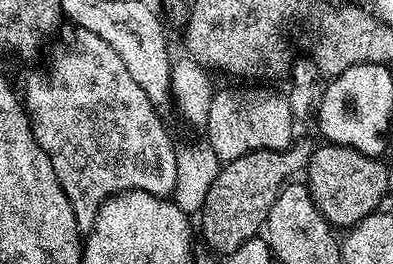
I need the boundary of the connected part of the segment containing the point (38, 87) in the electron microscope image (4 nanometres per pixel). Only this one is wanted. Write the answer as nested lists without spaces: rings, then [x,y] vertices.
[[[81,30],[66,31],[63,32],[63,35],[65,34],[64,44],[53,53],[52,64],[49,65],[48,71],[42,72],[41,75],[28,75],[25,77],[22,104],[28,114],[28,122],[32,125],[32,135],[36,139],[36,144],[44,150],[46,157],[50,157],[50,165],[62,185],[62,193],[66,193],[66,197],[70,201],[70,209],[74,211],[77,225],[81,229],[91,229],[98,209],[112,195],[120,195],[124,191],[145,191],[151,195],[171,196],[176,184],[177,148],[175,146],[172,147],[172,139],[168,136],[168,131],[164,128],[163,121],[160,120],[161,112],[152,104],[150,97],[146,97],[146,92],[142,90],[142,85],[138,85],[138,81],[134,81],[134,77],[130,77],[130,72],[126,70],[126,65],[122,65],[122,57],[118,57],[118,53],[114,53],[114,49],[110,49],[110,45],[106,45],[106,41],[102,41],[102,37],[98,37],[98,33]]]

